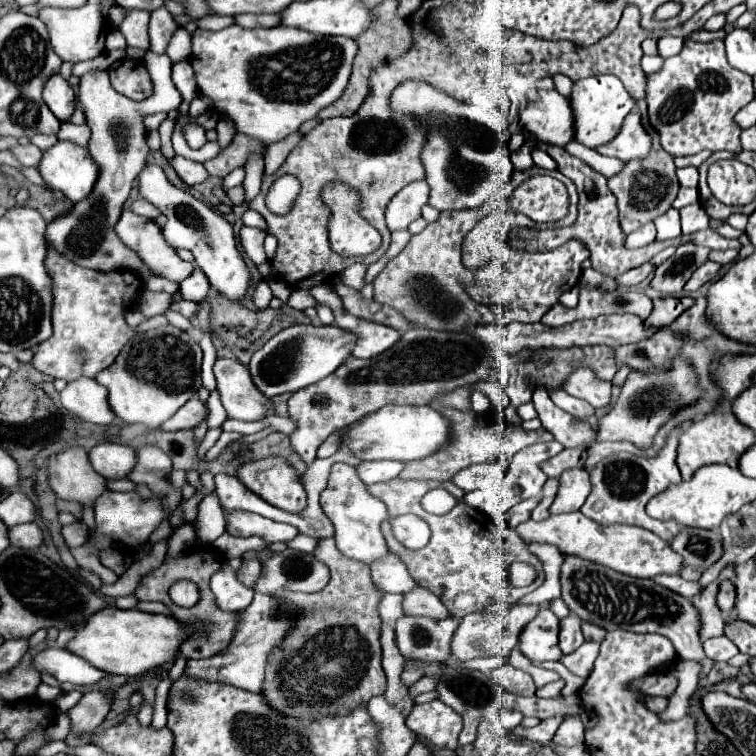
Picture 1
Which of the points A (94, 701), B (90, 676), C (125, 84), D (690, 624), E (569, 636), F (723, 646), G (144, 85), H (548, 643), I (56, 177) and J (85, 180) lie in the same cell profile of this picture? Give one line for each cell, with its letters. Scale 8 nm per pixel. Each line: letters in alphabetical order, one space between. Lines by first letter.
A
B
C G
D
E
F
H
I J

